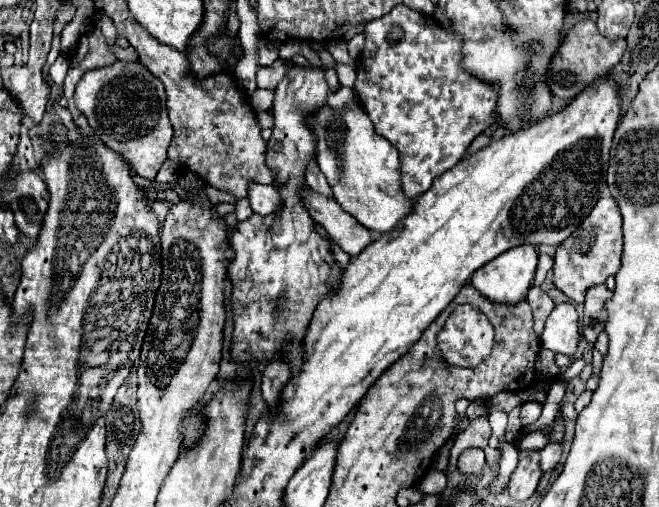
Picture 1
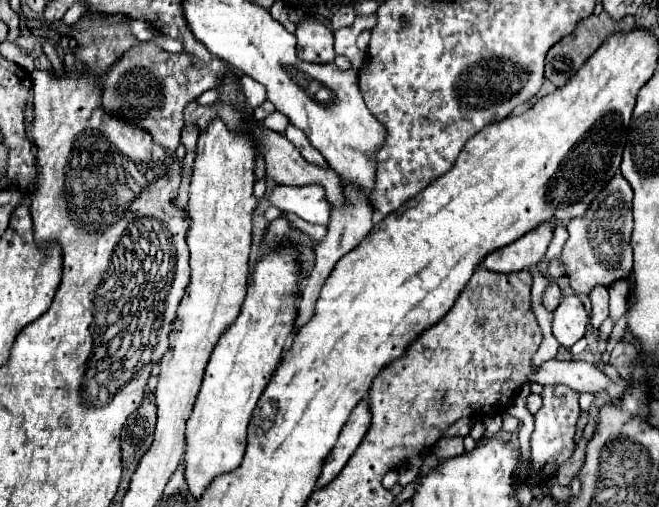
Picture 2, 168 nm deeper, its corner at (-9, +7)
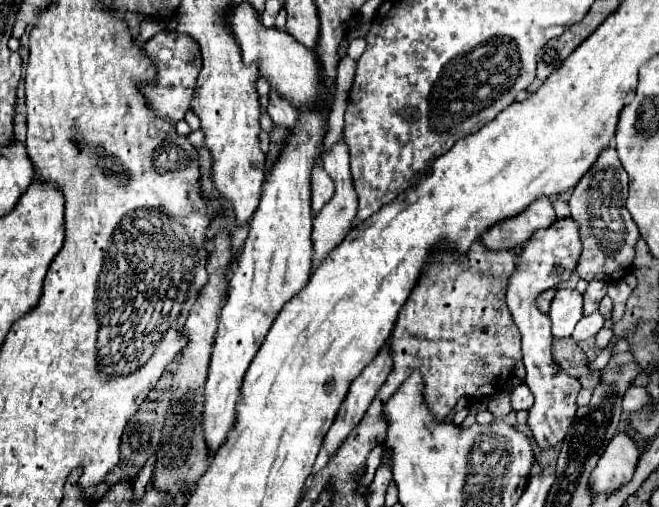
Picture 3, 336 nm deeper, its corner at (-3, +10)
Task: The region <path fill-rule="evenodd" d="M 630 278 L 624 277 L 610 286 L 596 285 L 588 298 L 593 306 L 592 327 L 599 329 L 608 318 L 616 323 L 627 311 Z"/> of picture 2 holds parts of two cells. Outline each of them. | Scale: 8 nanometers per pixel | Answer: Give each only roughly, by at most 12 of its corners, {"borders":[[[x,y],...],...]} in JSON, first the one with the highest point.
{"borders":[[[630,278],[608,286],[609,315],[616,323],[627,311]],[[596,285],[588,294],[593,306],[592,327],[608,319],[608,286]]]}

